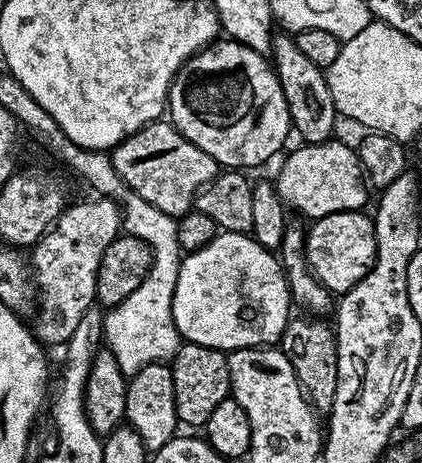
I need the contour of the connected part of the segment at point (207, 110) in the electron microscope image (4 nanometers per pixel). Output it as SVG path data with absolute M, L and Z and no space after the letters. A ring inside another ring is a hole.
M228 38L214 40L174 74L167 116L174 128L225 170L250 170L267 163L291 136L289 107L272 63Z

